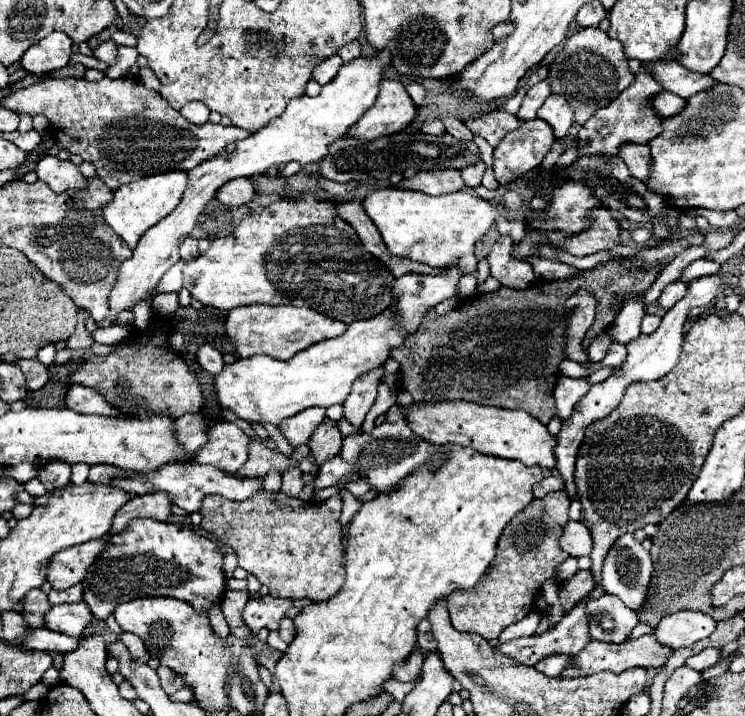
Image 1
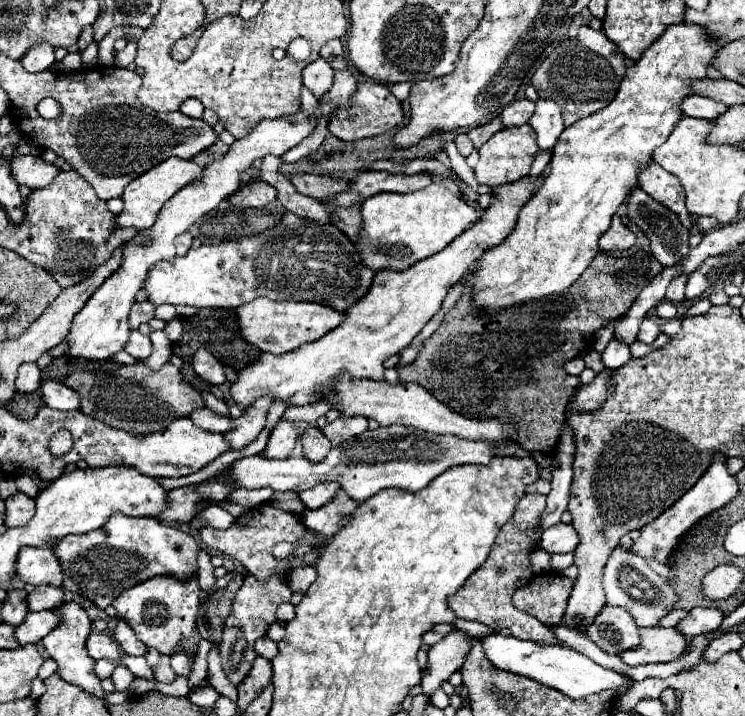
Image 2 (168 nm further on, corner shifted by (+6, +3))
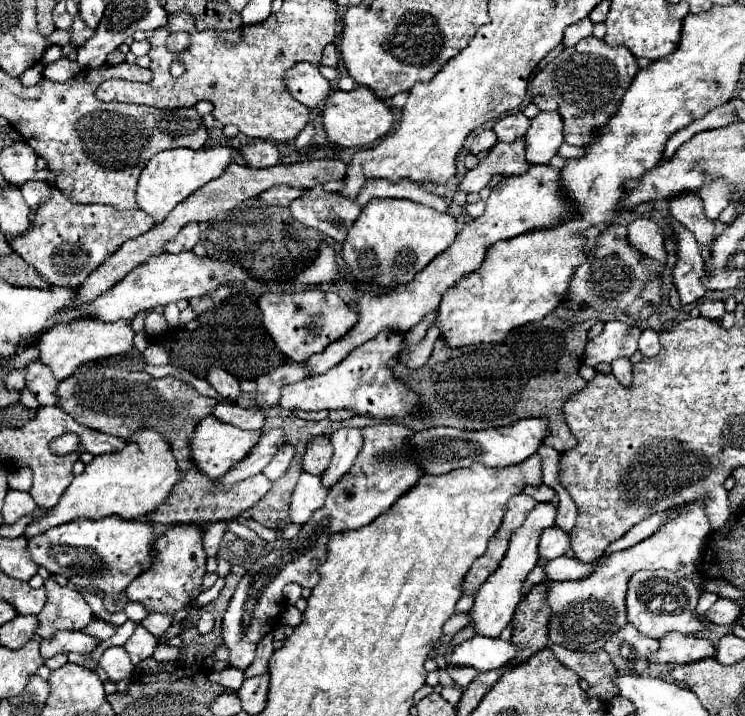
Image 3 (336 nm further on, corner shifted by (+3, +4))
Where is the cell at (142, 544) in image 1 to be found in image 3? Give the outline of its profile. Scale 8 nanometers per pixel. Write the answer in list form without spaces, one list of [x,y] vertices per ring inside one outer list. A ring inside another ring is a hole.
[[[104,517],[100,521],[70,521],[68,525],[52,527],[40,535],[34,535],[28,539],[28,553],[30,557],[44,569],[48,569],[52,575],[64,575],[70,585],[74,587],[96,587],[98,591],[118,597],[120,591],[124,591],[132,579],[136,579],[152,561],[152,541],[158,537],[152,523],[140,523],[140,521],[124,521],[120,517]]]

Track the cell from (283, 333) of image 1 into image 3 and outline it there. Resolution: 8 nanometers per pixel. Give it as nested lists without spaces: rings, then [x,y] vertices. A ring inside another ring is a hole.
[[[308,289],[300,293],[262,293],[258,299],[262,323],[272,335],[276,347],[292,361],[306,361],[322,353],[330,343],[342,339],[358,321],[358,315],[336,293]]]

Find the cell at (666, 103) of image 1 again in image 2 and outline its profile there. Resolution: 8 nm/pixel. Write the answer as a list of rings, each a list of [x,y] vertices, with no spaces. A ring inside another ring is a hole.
[[[693,94],[693,96],[685,98],[685,102],[681,102],[681,112],[685,116],[693,116],[693,118],[707,118],[707,120],[711,120],[711,118],[717,118],[719,114],[723,114],[725,110],[727,110],[725,104],[715,102],[711,98],[697,96],[697,94]]]

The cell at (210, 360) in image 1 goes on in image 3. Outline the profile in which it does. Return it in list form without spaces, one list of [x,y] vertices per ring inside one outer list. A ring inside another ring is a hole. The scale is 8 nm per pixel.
[[[212,367],[208,371],[208,383],[218,391],[218,395],[230,403],[236,403],[236,399],[242,395],[238,379],[232,377],[230,373],[226,373],[224,369]]]

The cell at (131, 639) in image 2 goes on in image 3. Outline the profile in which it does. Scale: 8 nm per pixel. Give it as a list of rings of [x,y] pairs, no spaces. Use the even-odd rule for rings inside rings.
[[[138,625],[136,631],[134,631],[134,635],[126,641],[124,649],[128,651],[132,663],[138,665],[138,663],[142,663],[144,659],[152,657],[156,645],[158,645],[158,639],[156,639],[152,633],[148,633],[142,625]]]

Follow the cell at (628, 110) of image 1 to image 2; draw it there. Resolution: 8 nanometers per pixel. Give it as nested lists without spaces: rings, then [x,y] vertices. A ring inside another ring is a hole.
[[[685,22],[679,26],[669,26],[665,34],[643,52],[635,66],[627,68],[621,88],[609,106],[577,120],[577,124],[563,130],[553,148],[553,158],[549,164],[551,174],[545,178],[543,186],[533,194],[533,198],[529,198],[529,202],[521,208],[513,232],[501,244],[485,250],[481,258],[473,278],[473,304],[477,310],[495,312],[499,308],[509,308],[513,304],[537,300],[549,294],[561,294],[581,276],[581,272],[585,272],[591,260],[599,254],[597,238],[609,228],[611,216],[627,198],[629,190],[637,184],[639,168],[651,160],[653,150],[661,146],[665,138],[669,138],[673,126],[679,122],[679,102],[693,94],[689,82],[693,78],[705,78],[705,70],[715,56],[717,50],[703,28],[693,24],[689,26]]]

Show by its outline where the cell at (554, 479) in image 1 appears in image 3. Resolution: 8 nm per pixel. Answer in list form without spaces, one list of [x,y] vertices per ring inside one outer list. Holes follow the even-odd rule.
[[[548,485],[524,487],[524,493],[526,493],[528,497],[532,497],[534,501],[538,501],[538,503],[550,503],[550,501],[554,501],[554,497],[556,497],[556,491],[554,491],[552,487],[548,487]]]

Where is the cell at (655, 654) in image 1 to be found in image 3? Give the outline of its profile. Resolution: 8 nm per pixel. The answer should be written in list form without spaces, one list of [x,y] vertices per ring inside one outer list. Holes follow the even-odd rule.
[[[668,633],[664,639],[660,639],[660,649],[650,657],[650,661],[684,665],[708,657],[716,657],[716,647],[708,639],[682,633]]]

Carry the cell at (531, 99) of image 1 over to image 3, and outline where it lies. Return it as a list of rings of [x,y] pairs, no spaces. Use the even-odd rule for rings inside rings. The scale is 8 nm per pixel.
[[[516,111],[516,113],[506,115],[500,121],[496,121],[496,125],[492,129],[494,129],[498,141],[516,141],[526,135],[528,123],[530,123],[530,119],[524,117],[522,111]]]

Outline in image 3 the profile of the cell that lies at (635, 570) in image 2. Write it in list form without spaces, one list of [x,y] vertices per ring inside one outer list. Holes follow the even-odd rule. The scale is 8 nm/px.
[[[638,571],[632,575],[628,583],[628,595],[626,595],[628,623],[632,623],[640,633],[652,639],[662,639],[670,631],[696,635],[704,629],[704,621],[696,613],[700,595],[702,587],[698,587],[690,579],[676,581],[676,575],[668,571]]]

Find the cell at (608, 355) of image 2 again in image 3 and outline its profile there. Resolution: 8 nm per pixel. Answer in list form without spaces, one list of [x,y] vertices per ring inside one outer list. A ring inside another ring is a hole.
[[[616,359],[612,363],[612,373],[624,387],[632,385],[632,363],[628,359]]]

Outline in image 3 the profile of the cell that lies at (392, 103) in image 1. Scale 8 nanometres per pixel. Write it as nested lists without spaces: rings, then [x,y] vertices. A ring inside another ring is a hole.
[[[356,87],[348,93],[332,91],[322,103],[322,125],[326,129],[326,137],[340,147],[366,147],[386,135],[394,123],[394,115],[386,101],[378,101],[368,87]]]

